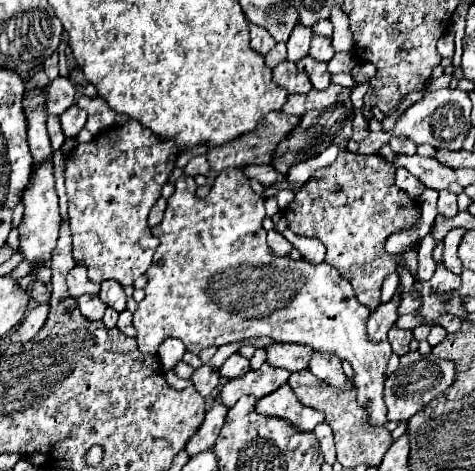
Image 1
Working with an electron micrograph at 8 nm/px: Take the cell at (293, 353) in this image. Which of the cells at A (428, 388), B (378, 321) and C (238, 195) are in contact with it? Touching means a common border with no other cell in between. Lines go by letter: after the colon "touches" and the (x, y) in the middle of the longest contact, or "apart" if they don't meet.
A: apart
B: apart
C: touches (295, 343)

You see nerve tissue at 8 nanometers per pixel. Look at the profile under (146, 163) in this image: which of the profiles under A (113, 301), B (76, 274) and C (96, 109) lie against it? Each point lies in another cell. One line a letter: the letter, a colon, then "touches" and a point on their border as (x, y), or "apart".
A: touches (114, 280)
B: touches (87, 273)
C: touches (112, 127)

